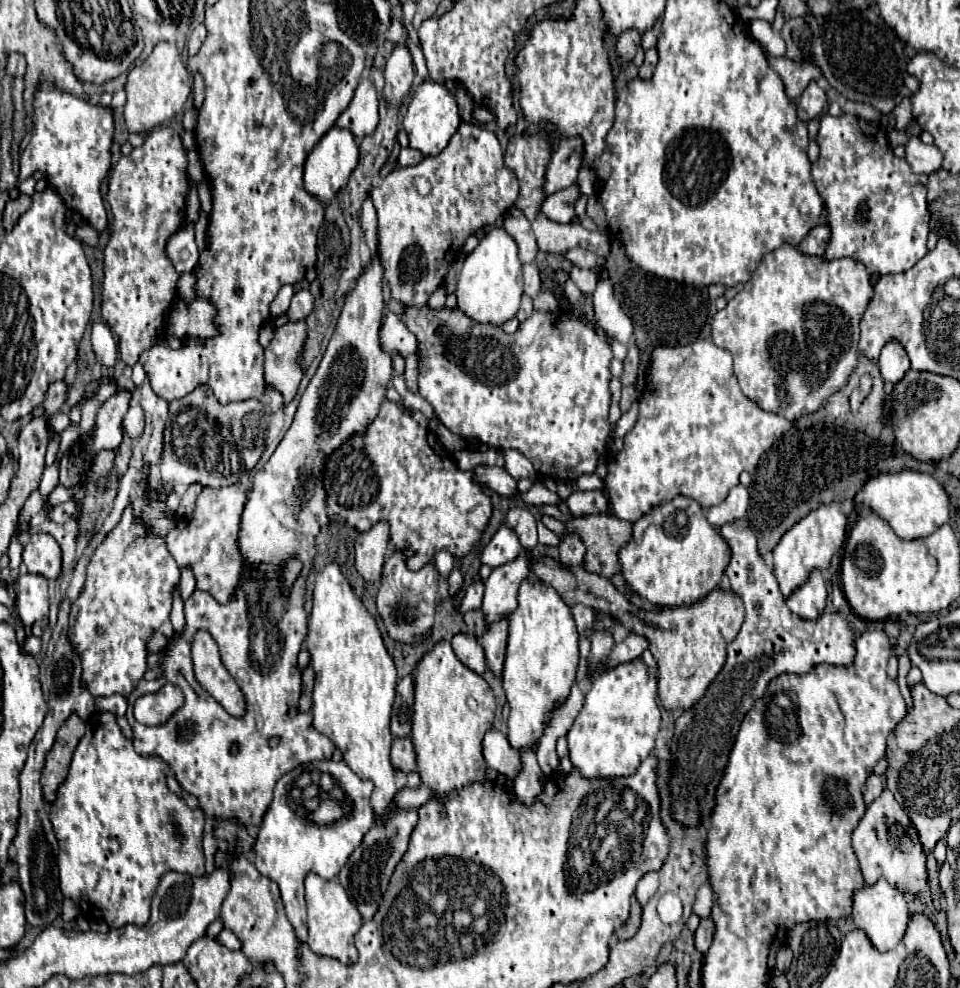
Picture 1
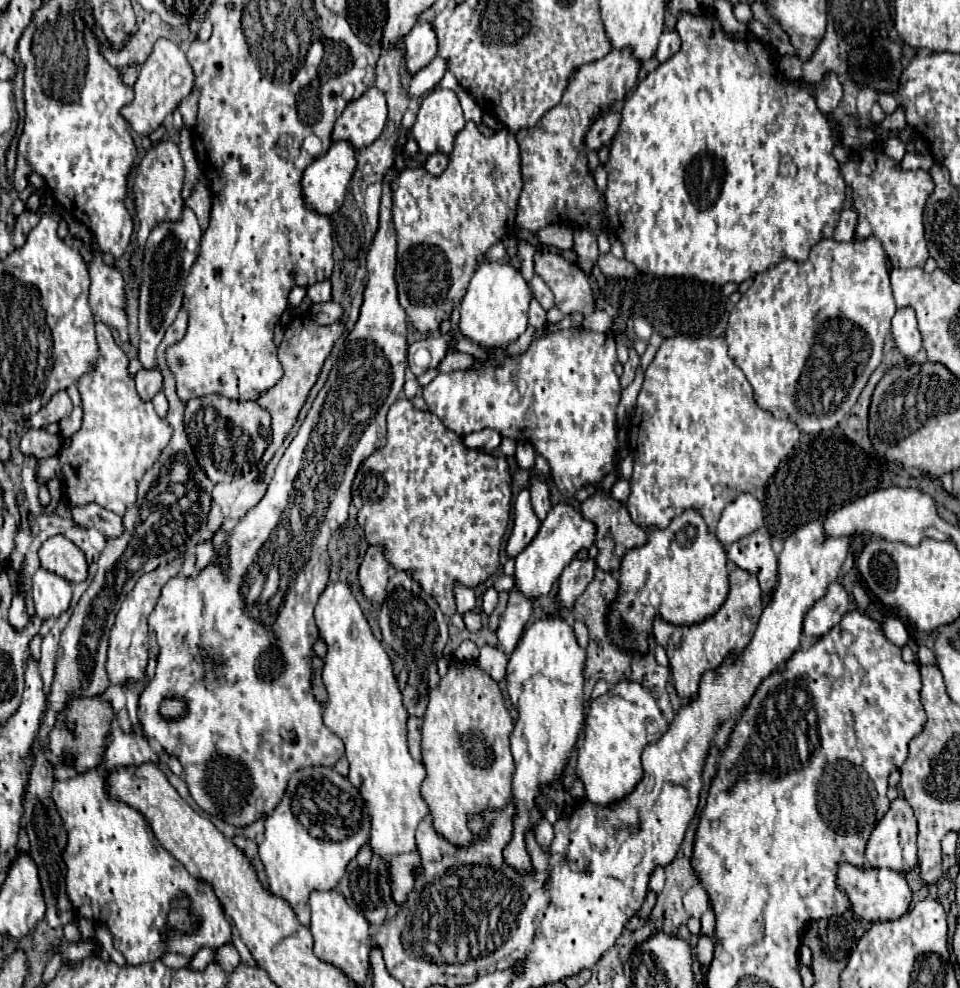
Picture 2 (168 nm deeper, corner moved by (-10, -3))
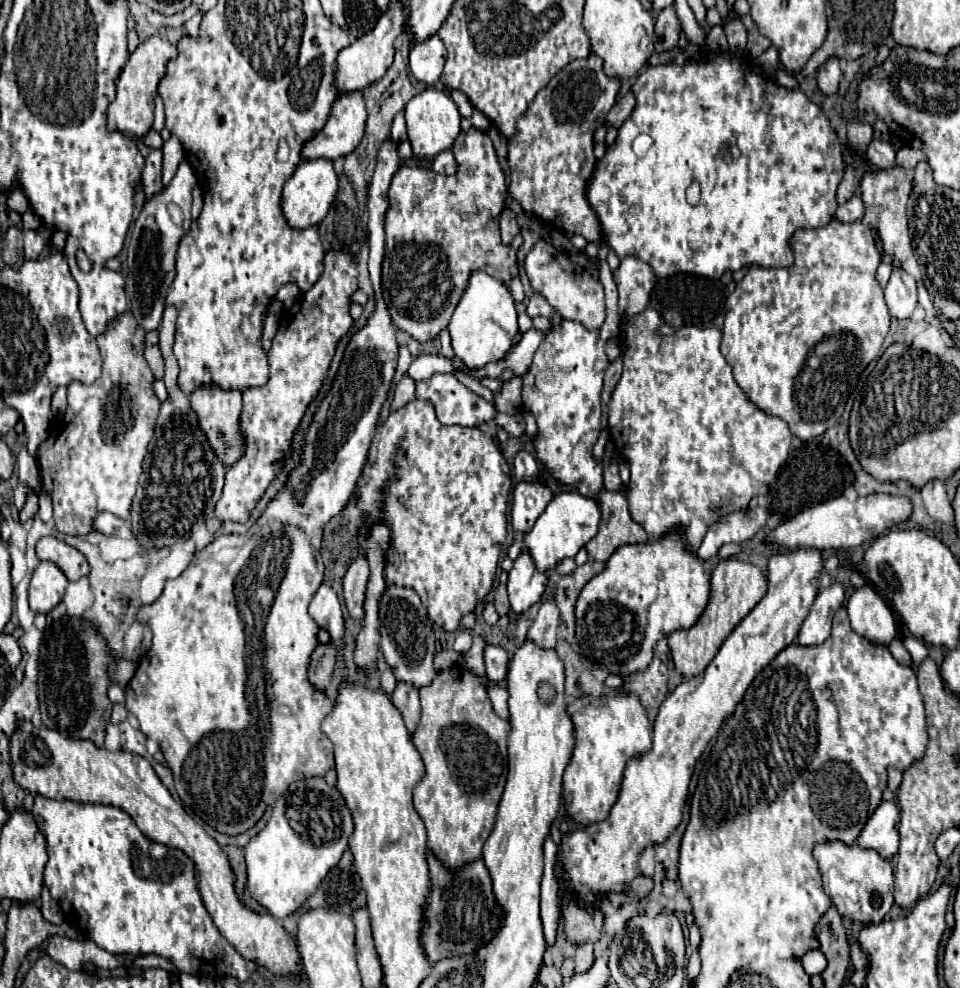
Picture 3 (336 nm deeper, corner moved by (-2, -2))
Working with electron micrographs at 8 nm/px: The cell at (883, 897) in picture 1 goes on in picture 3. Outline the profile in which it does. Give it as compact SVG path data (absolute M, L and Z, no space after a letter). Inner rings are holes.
M824 841L814 845L812 855L820 867L824 891L842 917L862 925L880 923L884 919L884 915L894 905L894 871L892 865L882 855L878 855L878 851L846 845L842 841Z

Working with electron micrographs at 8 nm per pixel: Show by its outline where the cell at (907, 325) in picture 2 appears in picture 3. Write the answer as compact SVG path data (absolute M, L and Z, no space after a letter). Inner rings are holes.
M892 263L894 271L890 275L888 285L884 287L886 303L890 309L890 315L896 319L906 319L912 315L918 295L916 295L916 279L914 275L906 273L898 263Z

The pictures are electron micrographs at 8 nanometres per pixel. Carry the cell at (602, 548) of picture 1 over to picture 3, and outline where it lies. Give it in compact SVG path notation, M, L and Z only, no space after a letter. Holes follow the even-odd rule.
M602 489L598 493L598 501L600 501L602 519L600 519L598 535L586 543L586 551L590 559L606 563L618 547L626 543L648 541L646 531L642 531L642 527L634 523L634 519L630 517L628 501L620 491Z

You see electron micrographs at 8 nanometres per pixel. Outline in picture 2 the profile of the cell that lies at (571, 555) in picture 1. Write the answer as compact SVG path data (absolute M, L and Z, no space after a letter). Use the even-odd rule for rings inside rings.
M574 558L560 574L560 590L558 590L558 600L562 606L572 608L574 600L586 590L590 580L594 578L596 562L592 558L580 560Z

